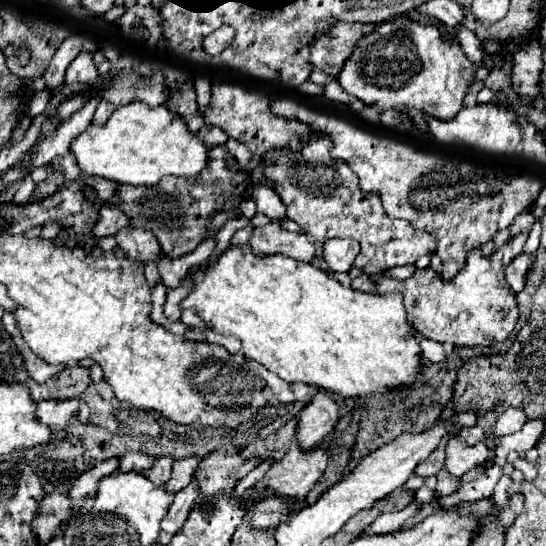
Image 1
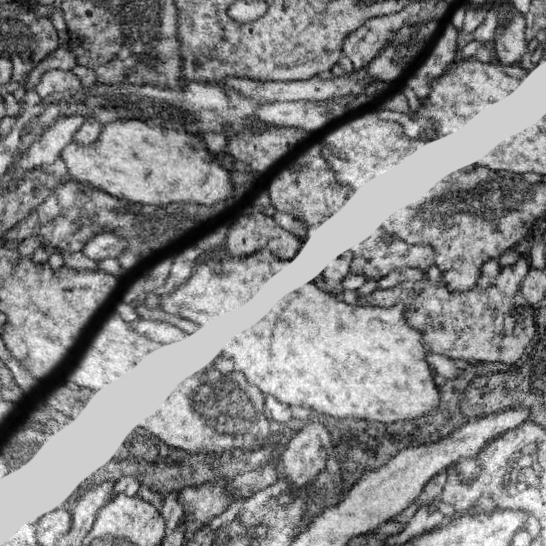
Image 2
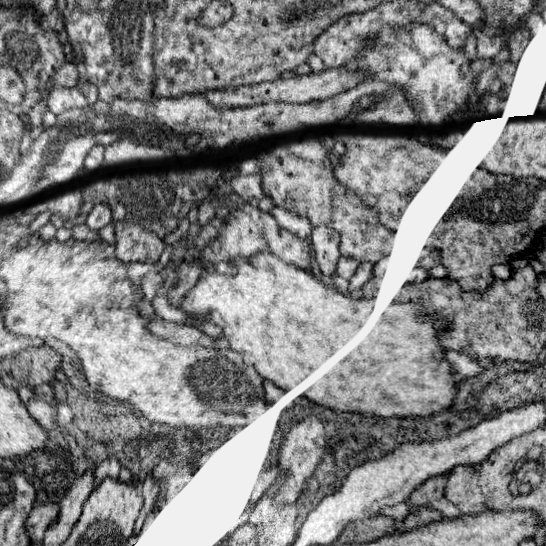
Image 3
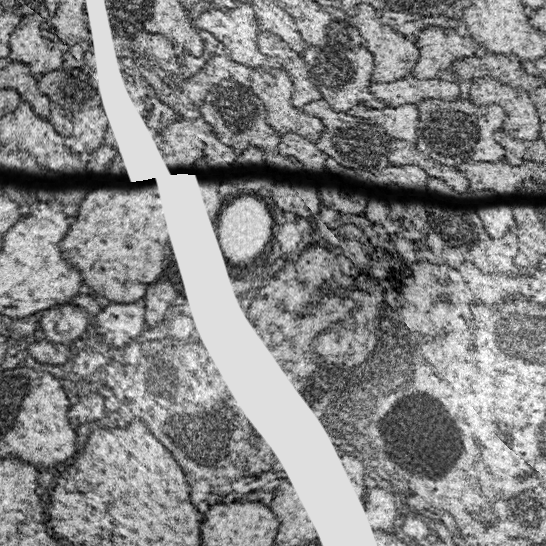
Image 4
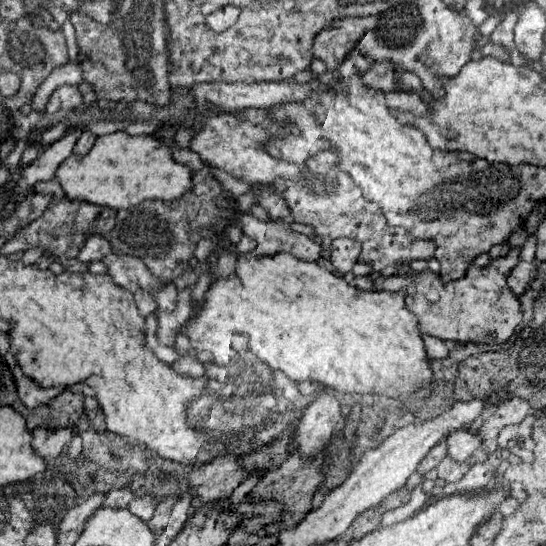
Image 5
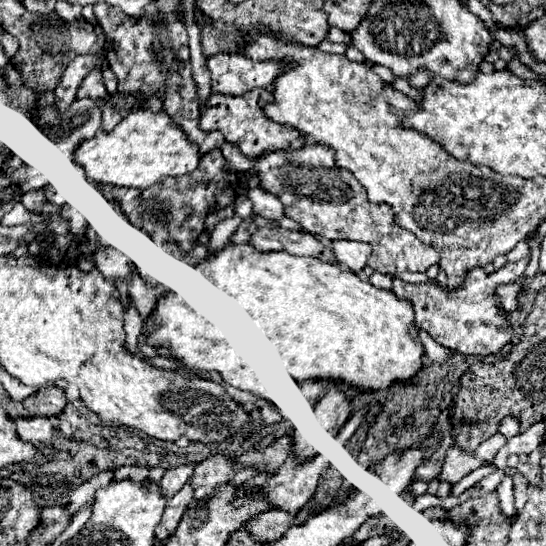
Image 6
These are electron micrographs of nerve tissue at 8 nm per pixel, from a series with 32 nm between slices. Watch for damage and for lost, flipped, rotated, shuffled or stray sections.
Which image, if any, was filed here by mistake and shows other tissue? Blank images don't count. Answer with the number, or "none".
4

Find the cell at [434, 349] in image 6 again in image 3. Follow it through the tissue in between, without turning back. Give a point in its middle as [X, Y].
[468, 368]

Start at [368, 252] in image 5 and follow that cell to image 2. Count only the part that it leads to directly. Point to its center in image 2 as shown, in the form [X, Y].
[300, 182]

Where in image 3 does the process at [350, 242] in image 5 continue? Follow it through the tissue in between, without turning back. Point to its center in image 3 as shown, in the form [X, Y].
[326, 243]

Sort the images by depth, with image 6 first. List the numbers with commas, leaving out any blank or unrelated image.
6, 1, 5, 2, 3

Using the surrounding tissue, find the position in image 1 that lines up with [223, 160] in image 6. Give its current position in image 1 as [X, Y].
[228, 158]

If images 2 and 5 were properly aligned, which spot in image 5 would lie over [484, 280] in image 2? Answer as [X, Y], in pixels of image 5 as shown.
[476, 272]

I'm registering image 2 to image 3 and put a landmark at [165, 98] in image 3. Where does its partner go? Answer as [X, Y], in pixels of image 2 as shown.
[191, 82]

